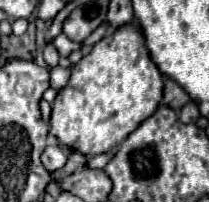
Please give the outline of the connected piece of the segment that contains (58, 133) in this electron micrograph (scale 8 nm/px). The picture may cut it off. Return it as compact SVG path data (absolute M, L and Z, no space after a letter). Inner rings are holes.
M134 23L102 37L72 69L72 77L52 103L50 135L70 151L86 157L108 153L120 145L162 101L162 77Z

